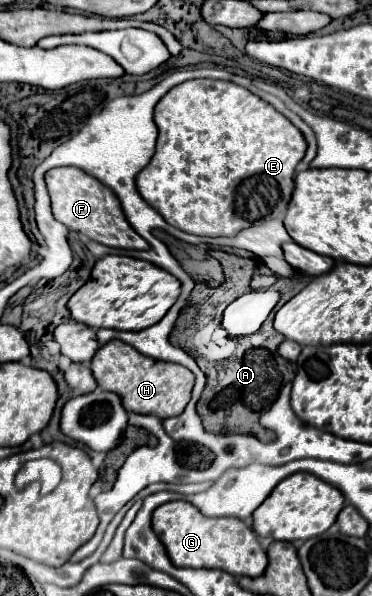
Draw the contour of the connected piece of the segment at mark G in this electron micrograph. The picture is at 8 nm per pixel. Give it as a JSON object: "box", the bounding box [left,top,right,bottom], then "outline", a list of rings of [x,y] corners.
{"box":[152,501,268,577],"outline":[[[170,501],[152,513],[152,529],[160,537],[170,561],[176,567],[222,569],[230,575],[258,577],[268,565],[268,555],[258,543],[258,535],[240,519],[210,519],[188,501]]]}

